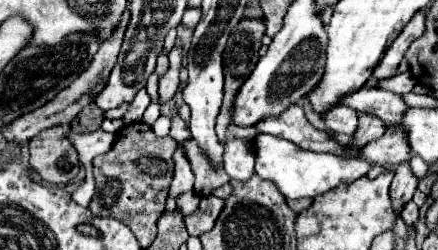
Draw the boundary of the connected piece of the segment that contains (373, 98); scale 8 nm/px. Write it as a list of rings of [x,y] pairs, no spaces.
[[[360,88],[358,92],[350,94],[348,98],[342,100],[342,104],[354,108],[356,112],[370,112],[376,114],[378,118],[382,118],[386,124],[394,124],[400,122],[400,114],[404,114],[404,110],[408,110],[408,104],[402,100],[400,94],[394,92],[386,92],[380,88]]]

